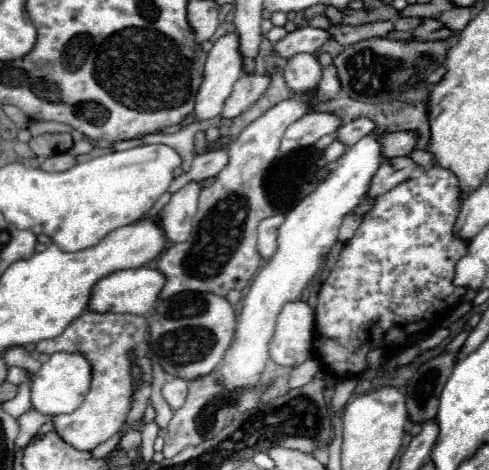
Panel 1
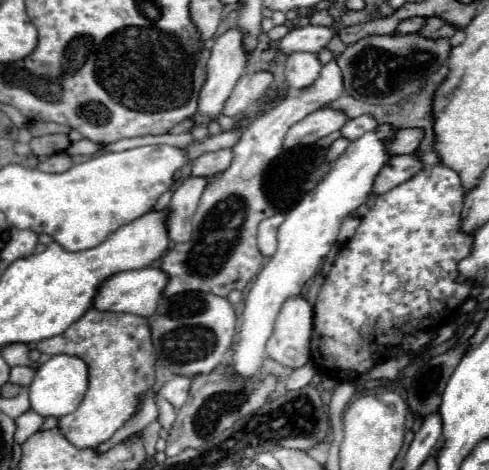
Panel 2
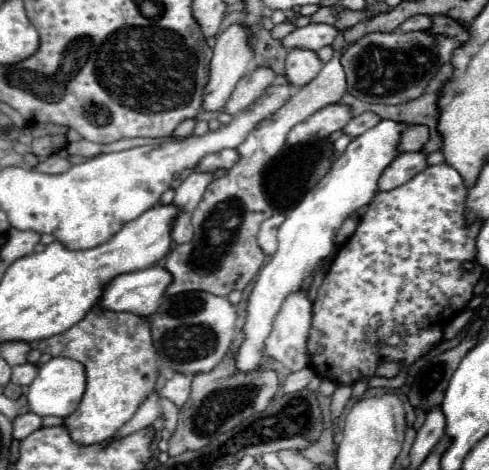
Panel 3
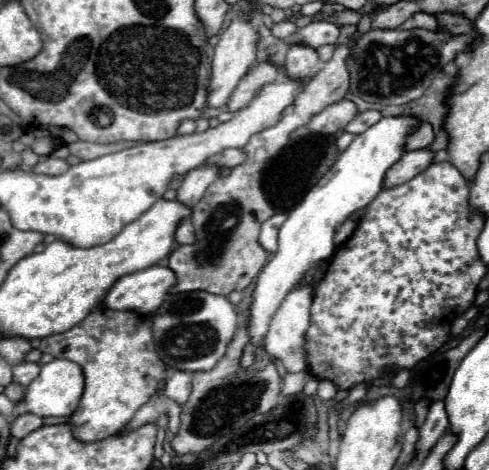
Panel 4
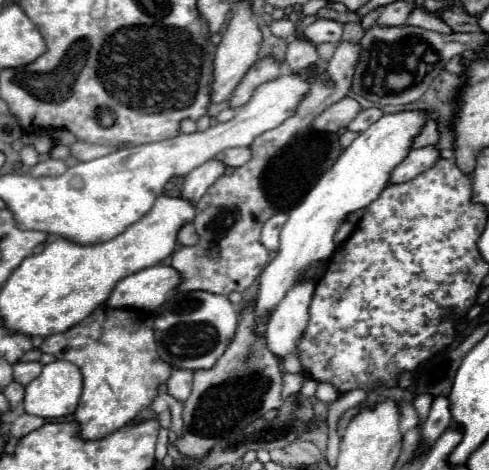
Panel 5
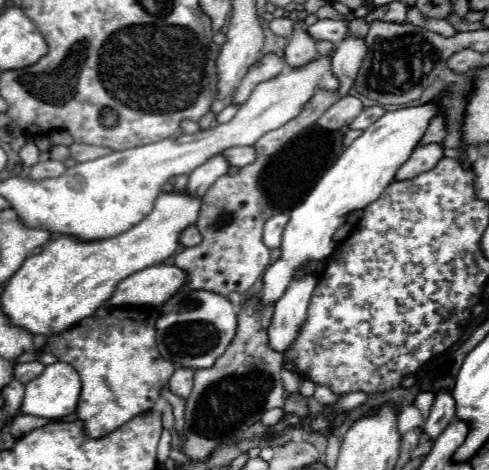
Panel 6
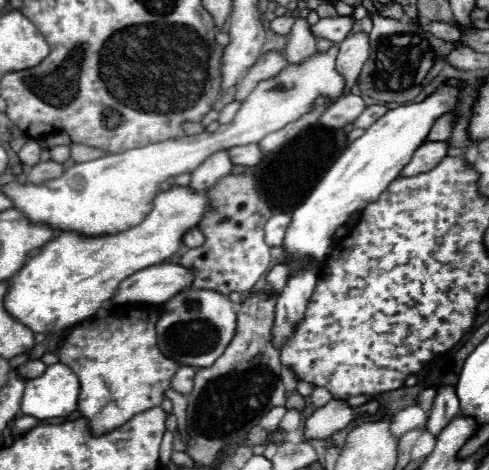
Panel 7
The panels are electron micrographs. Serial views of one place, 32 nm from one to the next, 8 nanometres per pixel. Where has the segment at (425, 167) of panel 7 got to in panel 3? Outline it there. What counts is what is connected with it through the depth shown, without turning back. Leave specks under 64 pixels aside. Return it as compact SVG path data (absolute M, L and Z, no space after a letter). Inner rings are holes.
M408 152L408 154L396 156L394 162L382 172L378 180L378 192L386 192L408 182L412 176L416 176L424 168L426 168L426 154L422 152Z

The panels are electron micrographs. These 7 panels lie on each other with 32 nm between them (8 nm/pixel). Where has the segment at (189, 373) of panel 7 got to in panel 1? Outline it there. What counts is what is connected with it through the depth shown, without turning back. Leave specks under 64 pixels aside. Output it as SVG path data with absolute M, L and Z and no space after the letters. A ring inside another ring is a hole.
M176 378L166 382L164 388L162 388L162 396L170 404L172 410L178 410L184 404L186 392L188 392L188 382L186 380L176 380Z

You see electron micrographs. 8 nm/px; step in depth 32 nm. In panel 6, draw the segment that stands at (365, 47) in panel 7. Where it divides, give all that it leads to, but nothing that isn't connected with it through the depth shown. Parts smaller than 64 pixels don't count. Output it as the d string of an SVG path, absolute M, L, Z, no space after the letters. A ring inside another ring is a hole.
M346 38L336 46L336 52L332 56L332 74L340 80L338 90L316 90L314 96L306 102L302 112L280 126L278 130L272 130L256 140L256 162L240 168L232 176L222 176L212 184L212 188L204 194L200 216L196 220L196 228L202 236L202 242L194 248L184 248L174 256L174 266L186 272L188 280L184 284L186 290L208 290L222 296L228 296L230 292L246 292L264 272L264 268L270 264L270 250L262 242L262 228L264 222L274 214L274 210L268 206L266 198L258 190L258 174L262 172L264 164L270 156L274 156L286 142L290 142L294 136L310 128L334 102L338 102L342 96L346 96L354 84L356 72L366 56L364 40L362 38Z

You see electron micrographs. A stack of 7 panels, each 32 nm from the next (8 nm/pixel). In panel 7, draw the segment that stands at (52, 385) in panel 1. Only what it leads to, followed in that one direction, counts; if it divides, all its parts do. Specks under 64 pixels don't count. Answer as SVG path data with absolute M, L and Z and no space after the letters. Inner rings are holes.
M52 364L42 376L26 382L22 412L40 420L66 418L76 410L78 392L80 382L70 366Z

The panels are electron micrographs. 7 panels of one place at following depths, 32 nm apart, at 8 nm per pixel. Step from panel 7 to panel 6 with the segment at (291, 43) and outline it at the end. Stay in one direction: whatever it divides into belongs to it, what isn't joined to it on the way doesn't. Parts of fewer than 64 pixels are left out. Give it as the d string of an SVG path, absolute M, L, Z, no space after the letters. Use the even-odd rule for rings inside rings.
M298 20L296 26L294 26L294 34L292 34L292 38L290 38L288 46L286 46L284 60L292 68L302 68L302 66L306 66L308 62L312 62L316 58L318 58L316 42L308 36L302 20Z

